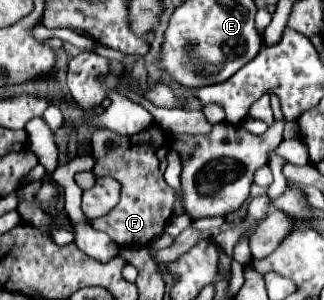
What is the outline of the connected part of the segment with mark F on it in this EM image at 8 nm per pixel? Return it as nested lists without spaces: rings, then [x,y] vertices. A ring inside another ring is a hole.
[[[150,123],[144,131],[136,135],[118,135],[114,133],[114,147],[112,131],[94,131],[92,133],[92,157],[96,159],[94,173],[96,175],[110,175],[121,185],[120,203],[100,219],[86,219],[90,227],[108,233],[108,237],[118,247],[130,245],[146,245],[152,237],[158,237],[172,217],[172,207],[176,203],[176,191],[164,181],[164,167],[166,167],[166,153],[168,153],[168,139],[170,135],[158,125]]]

